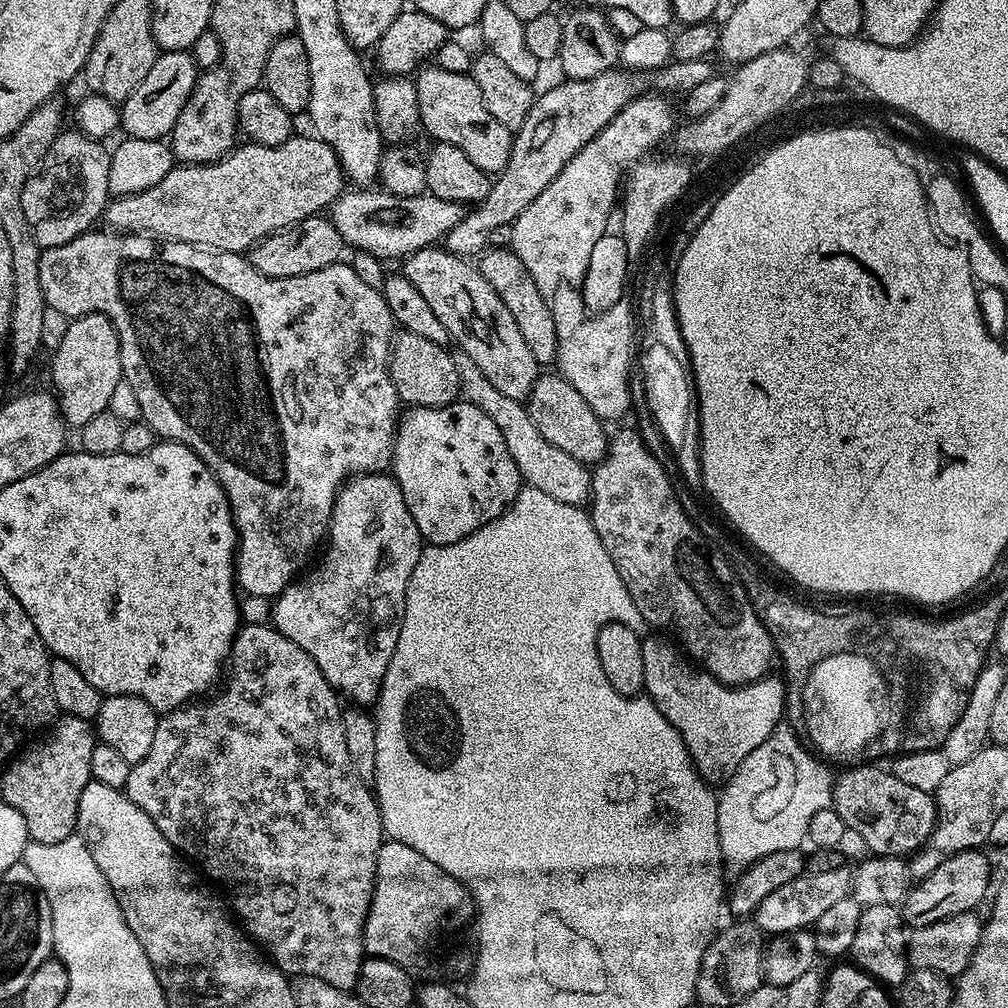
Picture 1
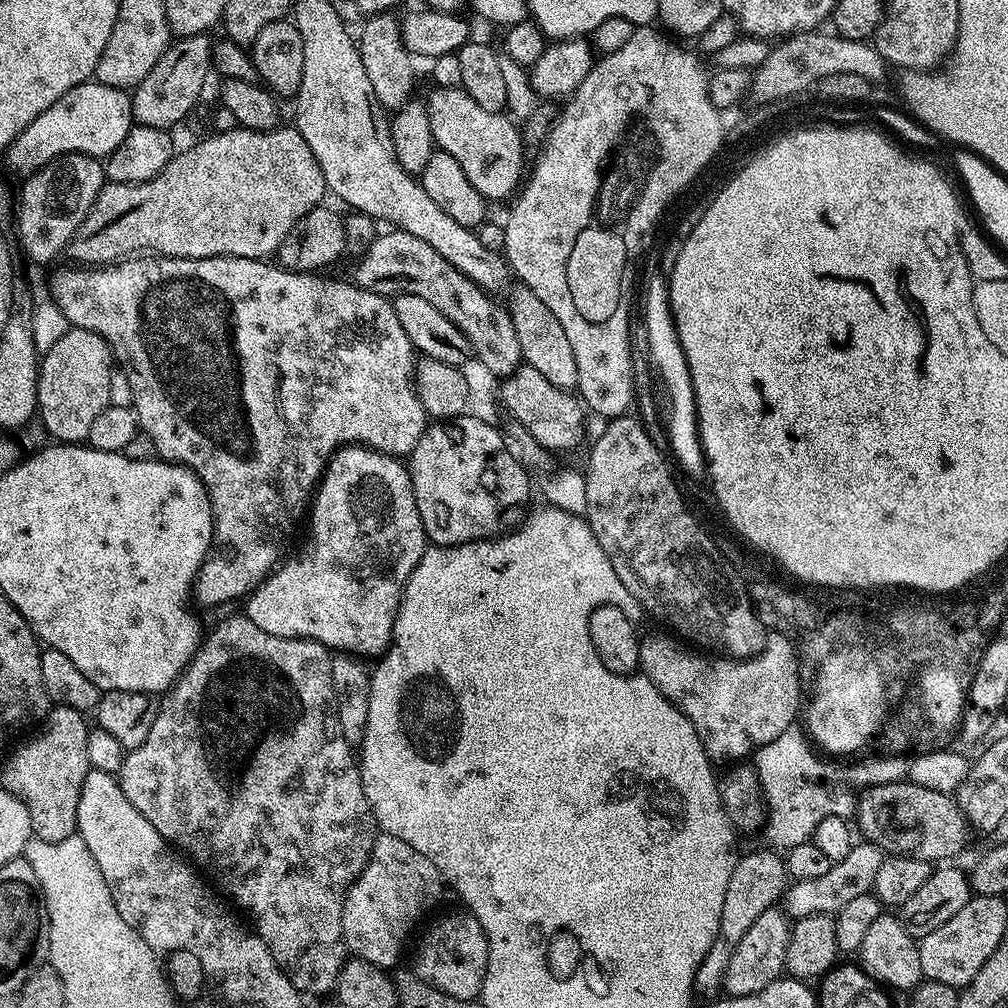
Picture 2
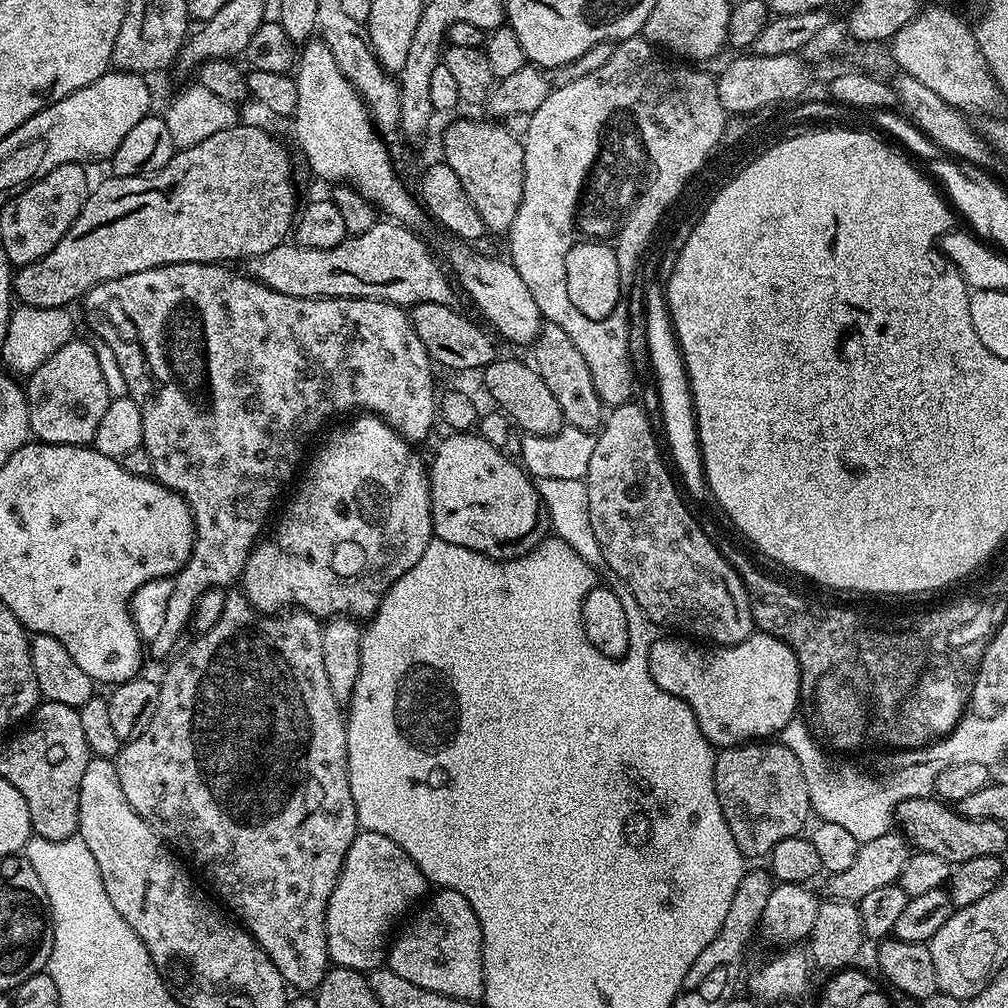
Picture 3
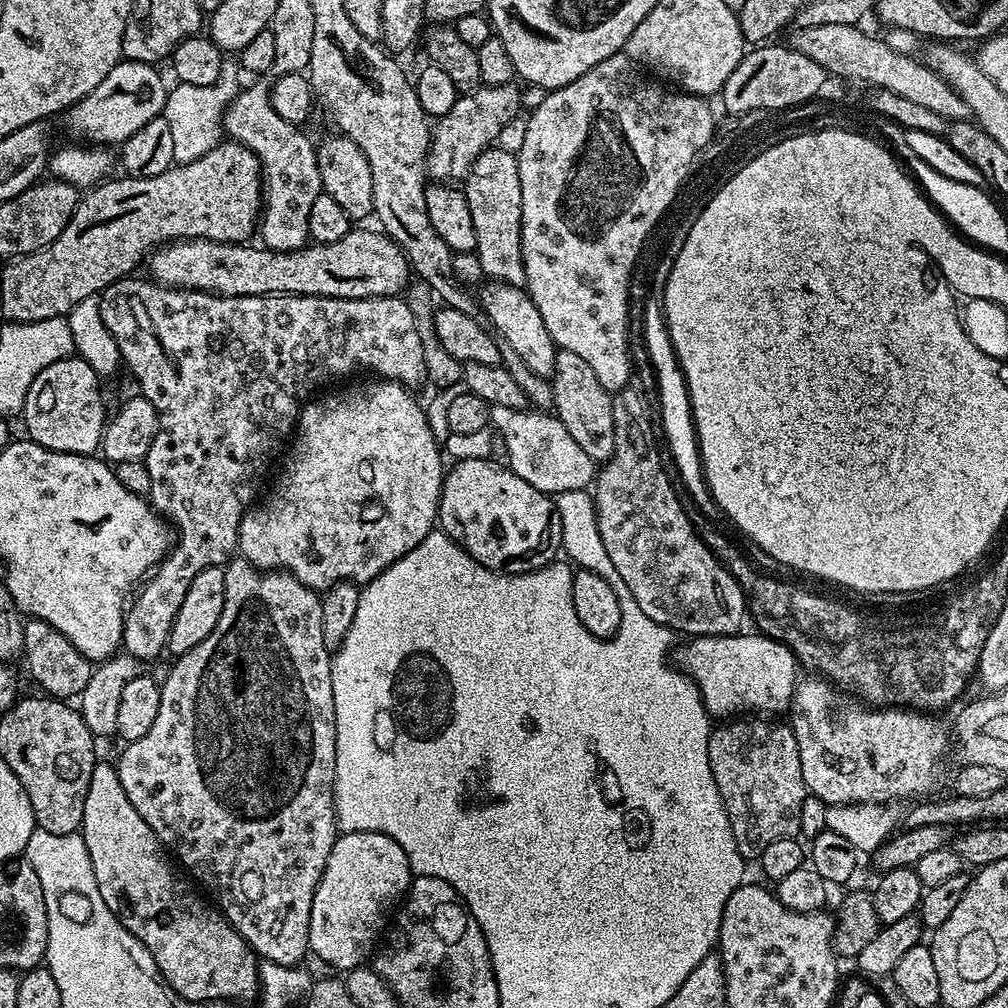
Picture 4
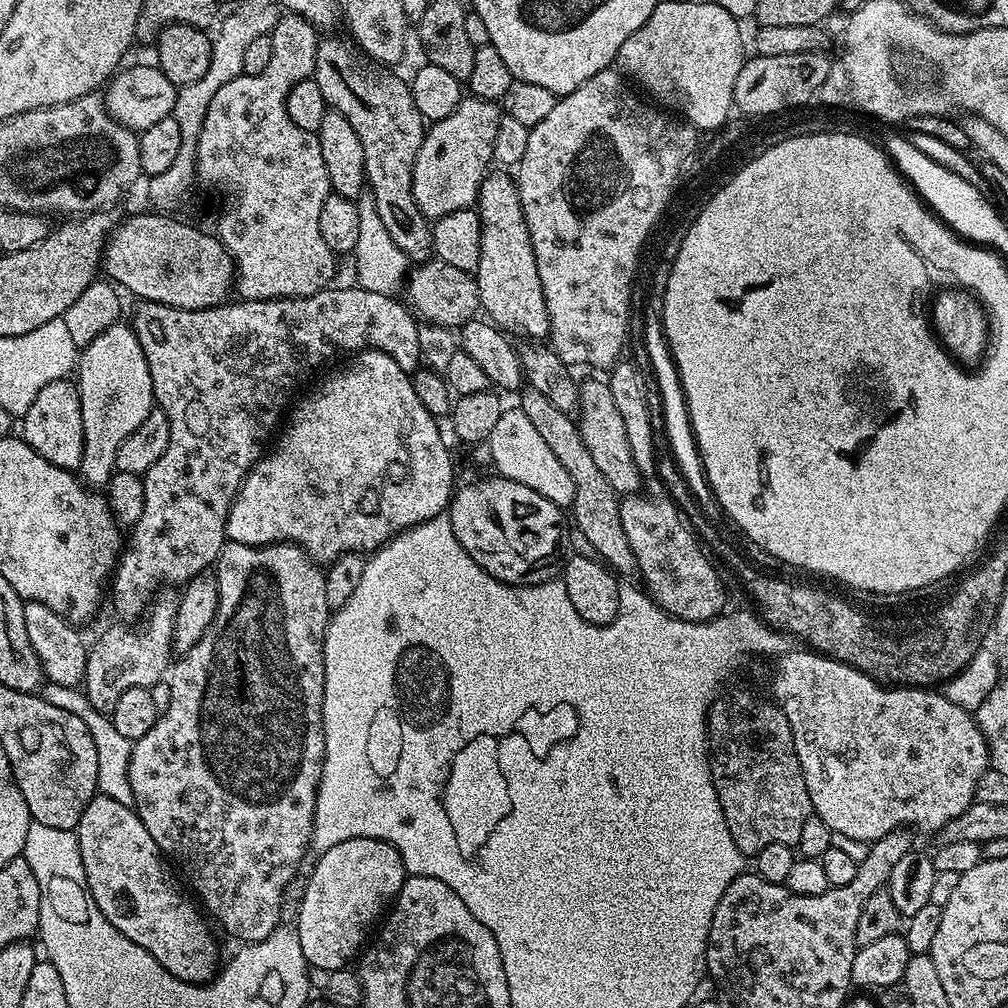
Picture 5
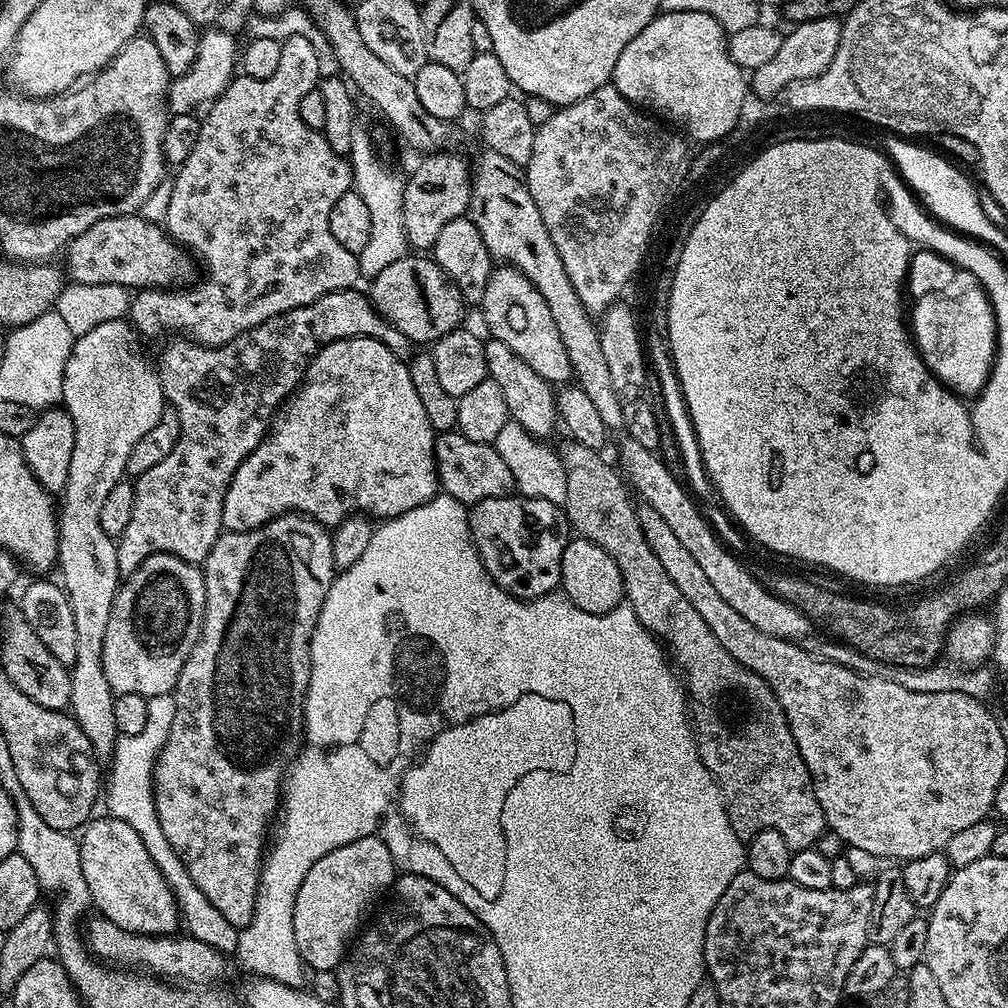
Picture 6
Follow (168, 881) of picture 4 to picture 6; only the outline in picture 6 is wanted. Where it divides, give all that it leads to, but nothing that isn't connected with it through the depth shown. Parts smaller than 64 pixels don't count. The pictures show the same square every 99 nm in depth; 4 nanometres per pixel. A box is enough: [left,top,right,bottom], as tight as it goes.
[78,816,182,936]

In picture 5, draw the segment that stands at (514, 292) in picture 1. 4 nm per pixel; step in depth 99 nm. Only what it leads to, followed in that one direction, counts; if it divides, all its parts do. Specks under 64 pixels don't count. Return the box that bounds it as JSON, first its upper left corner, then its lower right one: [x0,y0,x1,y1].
[578,380,642,494]

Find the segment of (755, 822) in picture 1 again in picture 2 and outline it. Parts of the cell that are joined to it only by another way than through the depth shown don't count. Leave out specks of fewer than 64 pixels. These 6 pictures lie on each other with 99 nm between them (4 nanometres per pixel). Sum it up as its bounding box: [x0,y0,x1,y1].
[754,726,909,850]

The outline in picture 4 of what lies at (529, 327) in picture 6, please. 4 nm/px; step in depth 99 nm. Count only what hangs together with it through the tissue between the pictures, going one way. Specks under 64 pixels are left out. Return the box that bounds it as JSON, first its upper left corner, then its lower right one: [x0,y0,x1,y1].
[462,146,523,285]

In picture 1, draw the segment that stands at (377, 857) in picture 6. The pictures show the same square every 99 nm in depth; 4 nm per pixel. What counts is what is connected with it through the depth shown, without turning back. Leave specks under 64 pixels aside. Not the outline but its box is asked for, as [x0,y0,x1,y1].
[364,839,474,970]

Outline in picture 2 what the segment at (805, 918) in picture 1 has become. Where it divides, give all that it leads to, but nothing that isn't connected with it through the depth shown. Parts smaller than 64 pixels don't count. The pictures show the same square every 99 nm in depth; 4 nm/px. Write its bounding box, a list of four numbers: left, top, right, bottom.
[782,842,886,920]

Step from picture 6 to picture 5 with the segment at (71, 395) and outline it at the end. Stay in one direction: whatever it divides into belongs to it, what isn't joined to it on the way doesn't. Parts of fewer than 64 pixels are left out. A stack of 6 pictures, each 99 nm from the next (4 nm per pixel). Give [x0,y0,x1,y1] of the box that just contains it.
[74,322,154,486]

